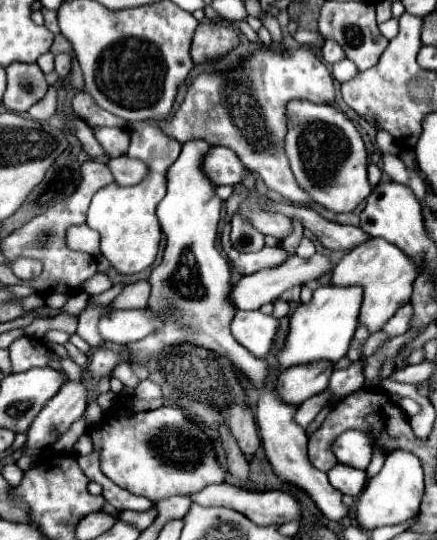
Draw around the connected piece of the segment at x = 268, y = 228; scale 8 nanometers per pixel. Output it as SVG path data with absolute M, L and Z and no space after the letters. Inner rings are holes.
M249 213L249 221L263 235L273 235L275 239L285 239L293 231L293 223L287 217L275 213Z

